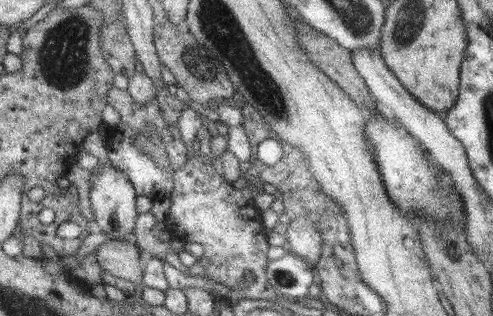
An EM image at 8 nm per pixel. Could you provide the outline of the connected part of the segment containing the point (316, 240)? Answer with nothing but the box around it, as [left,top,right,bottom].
[285,217,321,267]

